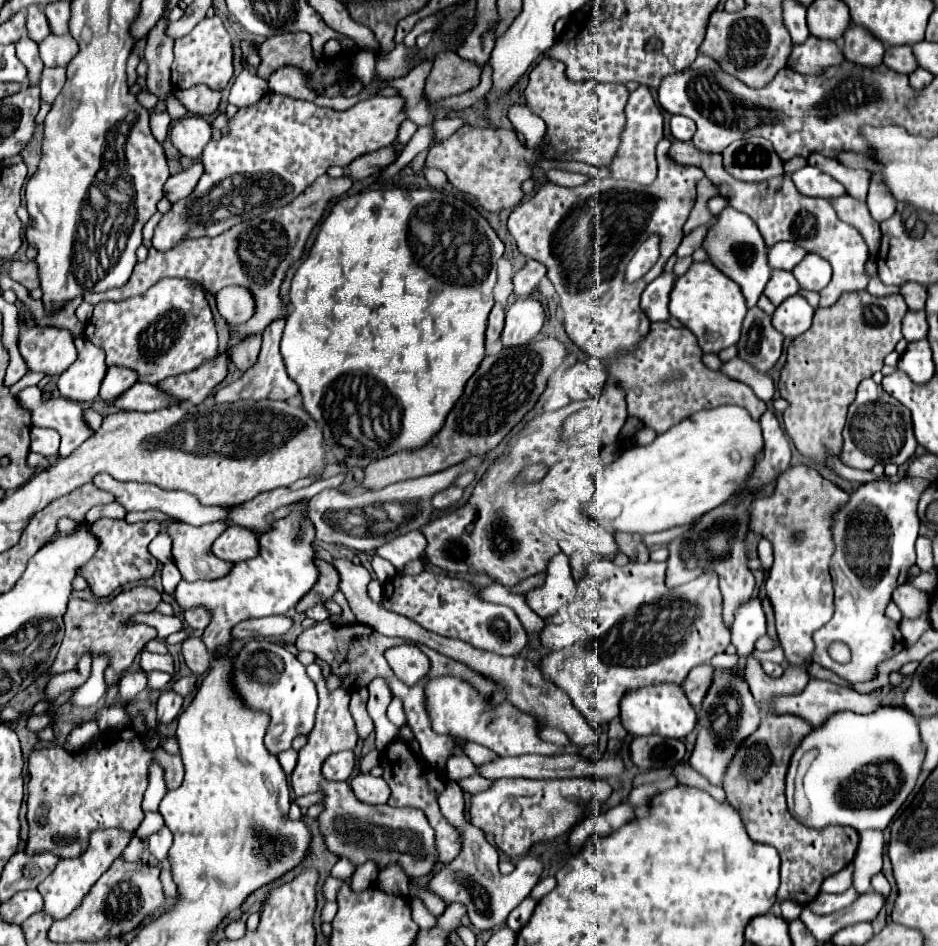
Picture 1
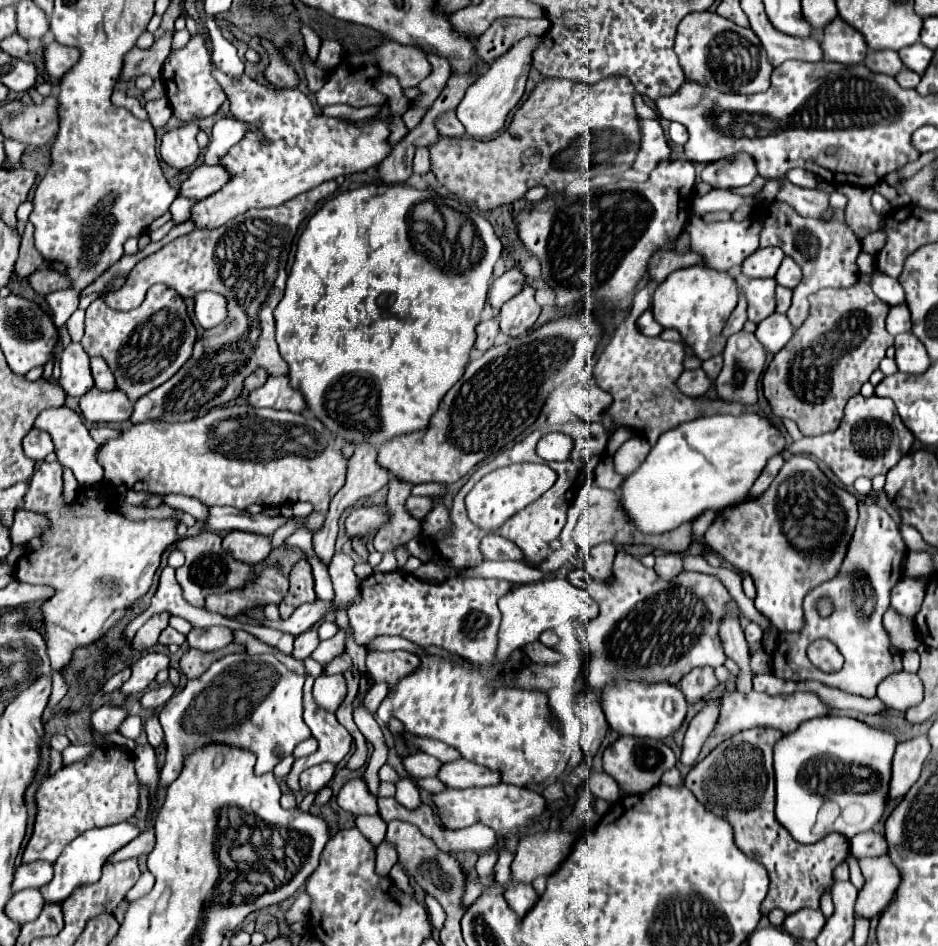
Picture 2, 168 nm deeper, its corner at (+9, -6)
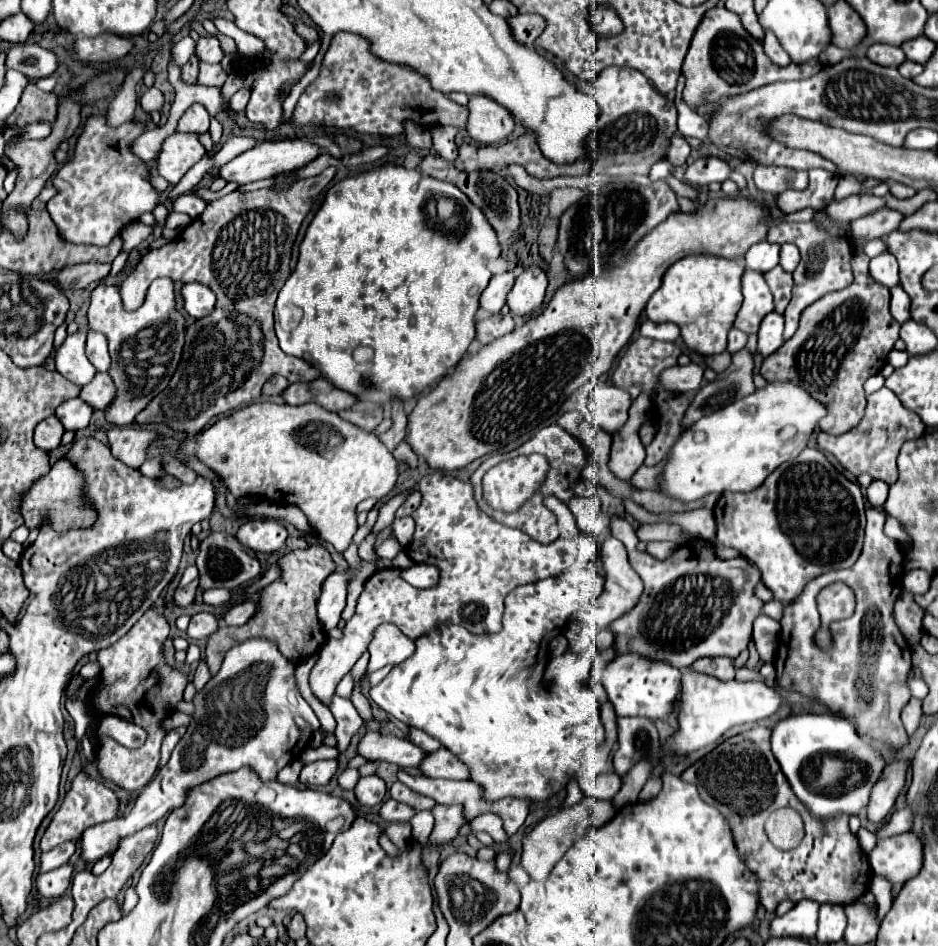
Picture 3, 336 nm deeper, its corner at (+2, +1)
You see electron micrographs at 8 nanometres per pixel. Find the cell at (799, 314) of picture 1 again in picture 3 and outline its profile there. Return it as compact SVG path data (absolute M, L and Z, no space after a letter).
M776 311L768 313L764 317L764 321L760 323L760 331L758 331L758 353L762 357L772 355L784 341L782 341L782 325L784 325L784 317Z

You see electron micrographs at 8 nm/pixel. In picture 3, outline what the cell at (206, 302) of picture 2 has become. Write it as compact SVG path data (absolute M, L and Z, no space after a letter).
M186 283L180 289L180 295L184 297L184 311L194 319L206 317L214 309L216 295L210 293L210 289L206 289L202 283Z

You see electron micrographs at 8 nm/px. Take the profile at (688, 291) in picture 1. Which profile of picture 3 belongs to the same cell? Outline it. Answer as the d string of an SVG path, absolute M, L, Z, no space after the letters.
M688 255L676 261L662 277L660 289L646 303L646 317L650 321L672 321L680 327L680 335L690 353L710 357L726 351L726 335L734 325L736 313L742 305L740 279L744 265L734 259L714 255Z

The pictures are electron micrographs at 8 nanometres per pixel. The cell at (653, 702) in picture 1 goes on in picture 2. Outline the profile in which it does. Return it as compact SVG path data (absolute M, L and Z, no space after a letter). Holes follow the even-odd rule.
M615 684L615 688L607 688L607 696L603 696L601 706L609 726L619 736L639 736L655 740L663 740L675 734L681 728L687 712L685 696L673 684ZM667 702L673 704L671 710L665 706Z

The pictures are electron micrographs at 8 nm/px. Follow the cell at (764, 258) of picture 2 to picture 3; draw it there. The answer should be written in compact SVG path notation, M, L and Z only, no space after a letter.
M760 241L752 245L746 253L746 269L766 273L778 265L778 257L780 257L780 245Z

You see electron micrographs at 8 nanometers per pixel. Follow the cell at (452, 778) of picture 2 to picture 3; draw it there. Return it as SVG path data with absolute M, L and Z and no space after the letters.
M438 749L434 753L428 753L420 767L418 767L426 777L432 779L468 779L470 773L468 769L448 751L448 749Z

